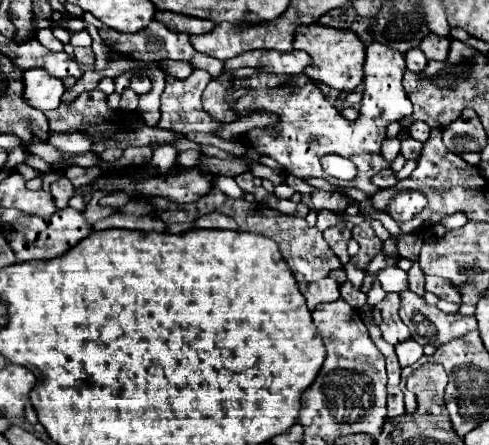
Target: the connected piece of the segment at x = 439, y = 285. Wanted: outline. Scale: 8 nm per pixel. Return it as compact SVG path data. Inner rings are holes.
M426 276L426 290L436 294L440 300L448 300L454 304L460 304L460 294L456 292L456 288L452 288L452 284L448 284L448 280L438 278L438 276Z

